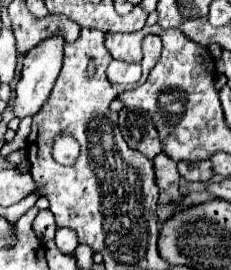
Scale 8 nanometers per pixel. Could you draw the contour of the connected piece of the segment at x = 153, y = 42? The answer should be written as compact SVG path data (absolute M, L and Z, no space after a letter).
M149 33L149 35L145 35L145 39L143 39L143 45L141 45L141 49L143 49L143 59L141 59L141 67L143 67L143 81L147 79L147 75L149 75L149 71L153 69L153 65L157 65L157 61L159 61L159 57L161 57L161 37L159 35L153 35L153 33Z

